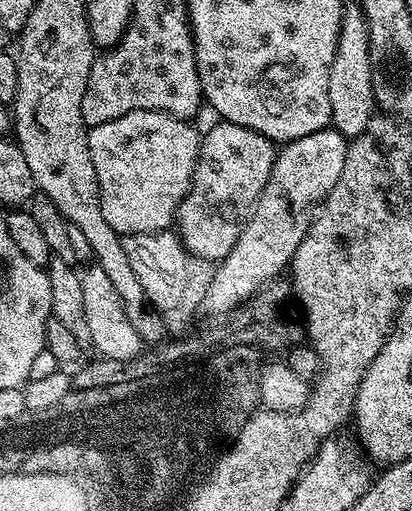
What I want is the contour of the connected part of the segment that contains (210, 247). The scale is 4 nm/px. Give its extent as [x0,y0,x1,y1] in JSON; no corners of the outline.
[174,119,278,263]

